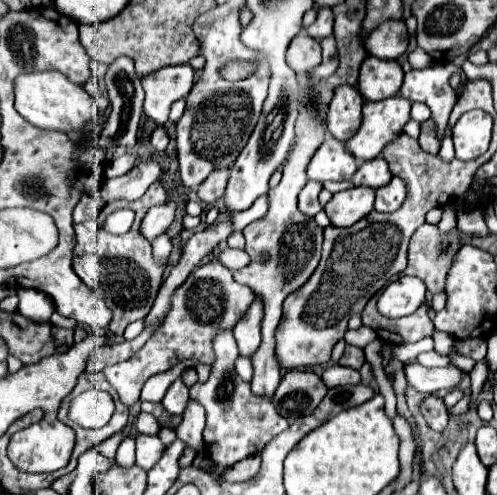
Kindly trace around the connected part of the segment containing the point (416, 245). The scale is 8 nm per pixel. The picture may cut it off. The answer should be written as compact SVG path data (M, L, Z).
M424 223L414 231L410 239L410 263L406 273L422 277L422 281L428 281L430 295L442 293L448 269L454 261L454 255L458 253L458 247L462 247L464 235L464 231L454 227L448 233L448 237L442 239L438 225Z

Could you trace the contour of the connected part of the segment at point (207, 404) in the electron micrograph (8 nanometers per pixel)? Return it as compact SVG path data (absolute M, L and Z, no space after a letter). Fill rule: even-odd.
M222 331L214 337L214 351L216 351L216 363L212 365L210 379L206 383L196 383L194 387L190 387L190 397L202 403L206 409L204 447L214 465L210 473L216 479L222 479L220 471L232 467L234 463L246 457L258 455L272 437L276 437L288 427L288 421L282 415L278 415L270 399L258 399L258 395L250 391L250 383L242 381L234 371L234 359L238 357L238 347L232 331Z

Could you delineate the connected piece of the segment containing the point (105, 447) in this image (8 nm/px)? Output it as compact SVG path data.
M122 433L114 435L114 439L106 439L98 449L100 449L110 461L114 461L114 455L116 455L116 449L118 449L120 443L122 443Z

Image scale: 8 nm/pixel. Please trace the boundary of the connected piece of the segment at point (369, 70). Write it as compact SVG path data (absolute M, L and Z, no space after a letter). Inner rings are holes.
M368 55L360 67L358 91L366 101L382 101L400 91L402 77L404 73L396 61L382 61Z

